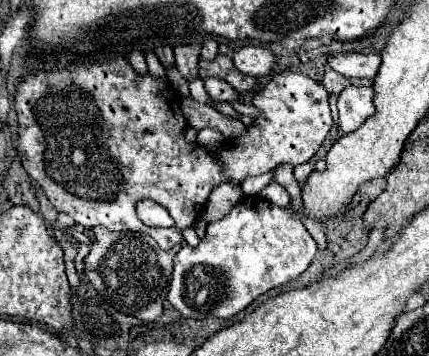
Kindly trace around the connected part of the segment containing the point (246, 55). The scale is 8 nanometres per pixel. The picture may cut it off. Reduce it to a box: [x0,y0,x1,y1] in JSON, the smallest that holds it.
[232,45,276,77]

